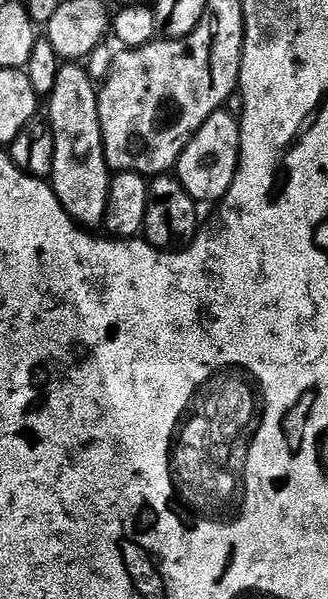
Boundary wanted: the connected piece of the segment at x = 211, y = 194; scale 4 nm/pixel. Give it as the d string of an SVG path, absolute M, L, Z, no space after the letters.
M220 109L212 113L195 134L186 140L179 158L173 164L174 178L189 193L189 197L196 201L202 199L222 200L235 176L237 166L237 152L239 150L239 121L227 109Z

